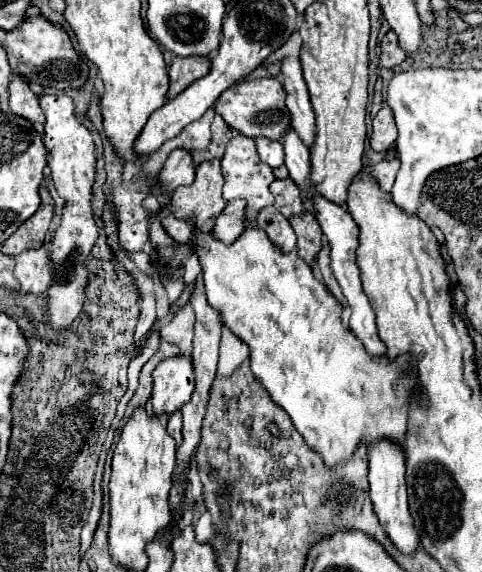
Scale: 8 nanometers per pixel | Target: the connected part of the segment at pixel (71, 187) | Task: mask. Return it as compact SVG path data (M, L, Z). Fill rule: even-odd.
M42 95L40 107L46 115L44 125L44 145L50 151L48 167L52 169L52 179L56 185L58 195L66 201L62 223L56 229L52 239L52 277L54 283L48 291L48 321L56 329L68 329L76 315L82 311L84 303L84 287L88 283L86 277L86 263L90 259L90 251L98 237L98 227L94 223L90 199L92 199L92 183L94 183L94 167L96 167L96 153L92 133L76 119L74 101L62 95Z

